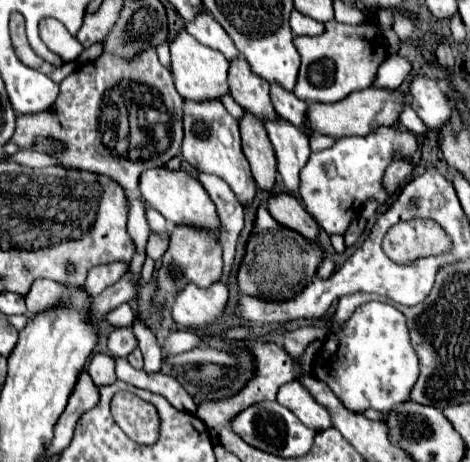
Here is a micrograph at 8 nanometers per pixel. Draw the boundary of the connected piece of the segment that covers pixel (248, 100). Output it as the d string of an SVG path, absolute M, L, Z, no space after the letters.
M239 58L231 62L229 68L229 88L233 100L247 112L251 112L257 120L277 120L277 112L269 98L269 84L255 76L249 64Z

